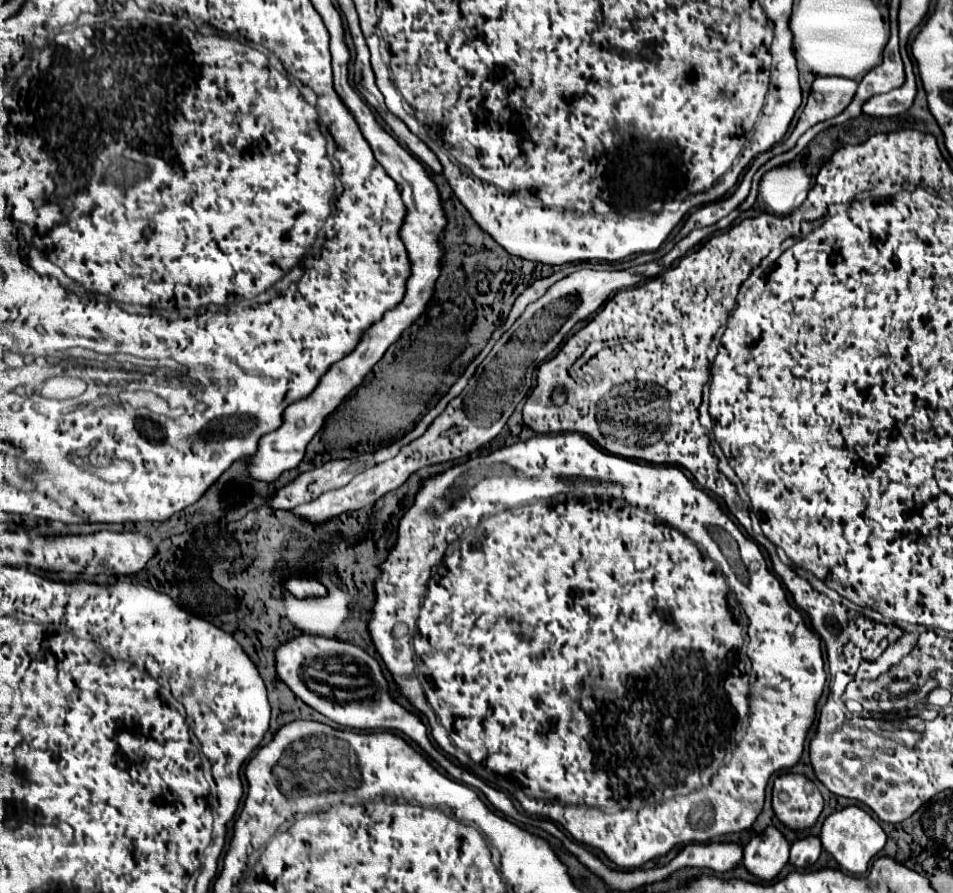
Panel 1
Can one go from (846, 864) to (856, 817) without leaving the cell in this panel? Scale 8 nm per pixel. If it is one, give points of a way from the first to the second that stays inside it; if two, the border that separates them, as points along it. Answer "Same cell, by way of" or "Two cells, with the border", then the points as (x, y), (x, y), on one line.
Same cell, by way of (854, 849)

